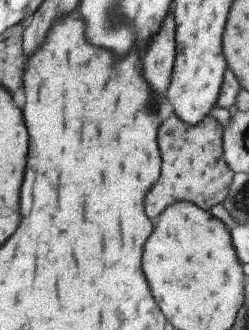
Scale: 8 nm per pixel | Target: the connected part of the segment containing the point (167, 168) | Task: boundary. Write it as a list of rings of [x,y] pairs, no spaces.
[[[174,114],[162,121],[160,131],[156,135],[158,139],[158,151],[160,151],[160,177],[156,183],[146,191],[144,195],[144,213],[152,219],[158,211],[164,209],[172,199],[190,201],[198,205],[200,209],[222,203],[226,199],[228,185],[232,181],[233,172],[224,162],[222,152],[223,128],[210,116],[205,117],[196,125],[186,125]]]

